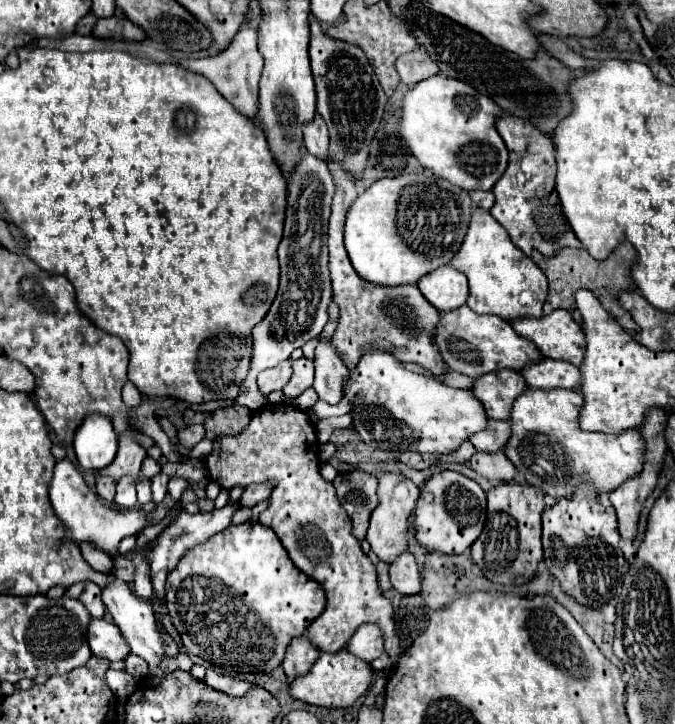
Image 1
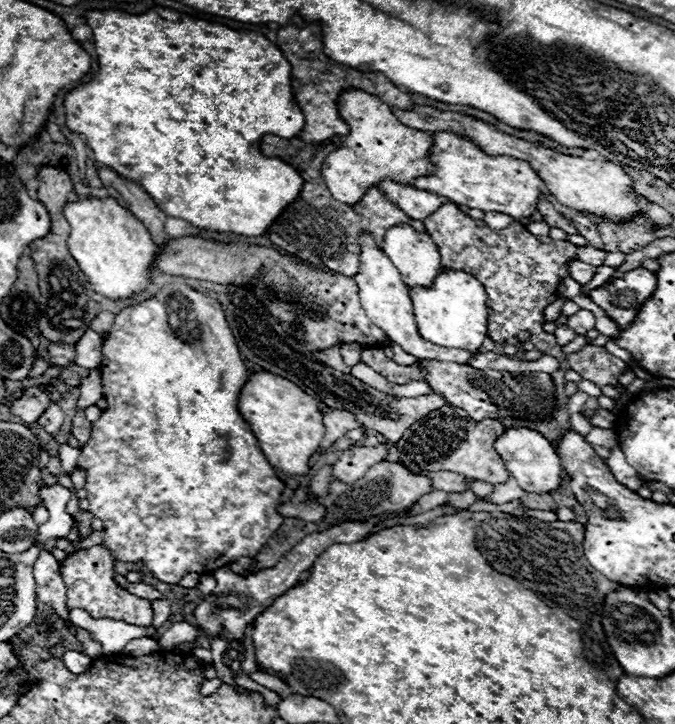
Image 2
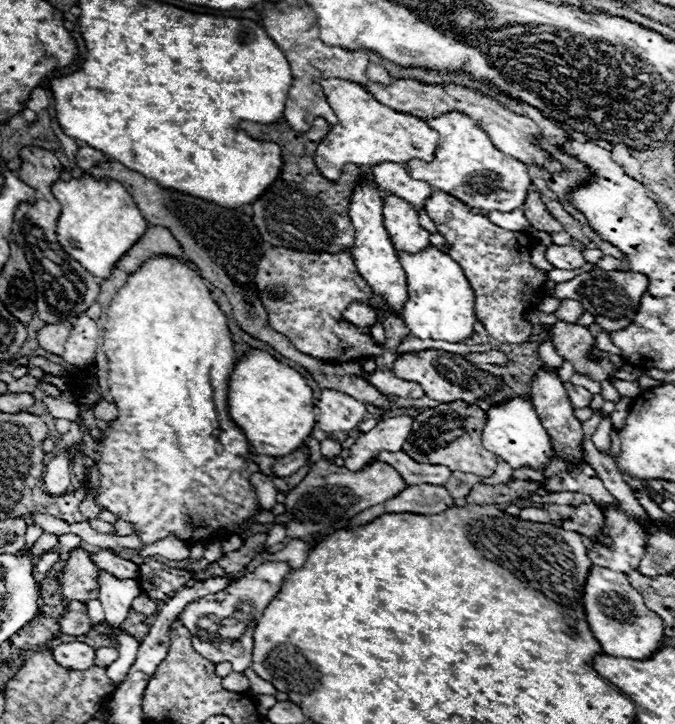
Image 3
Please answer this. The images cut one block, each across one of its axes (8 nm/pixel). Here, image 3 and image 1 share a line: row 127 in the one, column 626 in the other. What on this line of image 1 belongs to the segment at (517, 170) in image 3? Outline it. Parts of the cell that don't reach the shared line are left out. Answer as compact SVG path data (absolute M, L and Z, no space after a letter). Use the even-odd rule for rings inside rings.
M526 388L510 410L512 432L504 446L504 454L528 484L542 488L556 500L570 496L576 484L584 480L592 480L600 494L610 492L642 470L642 436L636 430L624 430L622 434L584 432L578 428L580 406L582 396L574 390Z

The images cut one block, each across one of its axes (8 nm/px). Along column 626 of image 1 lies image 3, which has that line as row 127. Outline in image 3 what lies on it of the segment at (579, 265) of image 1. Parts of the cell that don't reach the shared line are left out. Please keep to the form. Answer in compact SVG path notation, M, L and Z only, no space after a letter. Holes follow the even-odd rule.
M322 118L314 120L308 132L294 132L286 122L280 124L256 124L256 122L242 122L242 130L262 142L276 142L282 150L284 168L278 182L252 204L252 218L266 242L272 246L322 254L322 252L340 252L354 248L354 228L348 216L350 196L360 182L362 170L358 166L346 166L346 174L338 182L330 182L322 178L314 164L314 152L318 142L330 132L330 124ZM280 238L280 240L272 240Z

